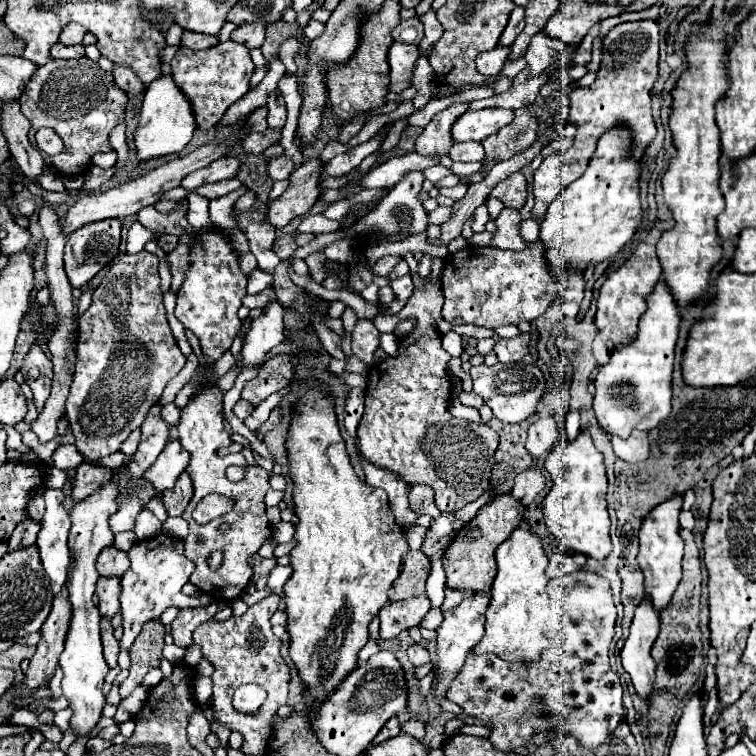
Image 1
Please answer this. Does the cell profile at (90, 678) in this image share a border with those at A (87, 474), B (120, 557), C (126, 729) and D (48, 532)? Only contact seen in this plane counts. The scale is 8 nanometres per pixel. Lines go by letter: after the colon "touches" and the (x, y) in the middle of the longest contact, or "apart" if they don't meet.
A: touches (97, 488)
B: touches (97, 558)
C: apart
D: touches (68, 549)

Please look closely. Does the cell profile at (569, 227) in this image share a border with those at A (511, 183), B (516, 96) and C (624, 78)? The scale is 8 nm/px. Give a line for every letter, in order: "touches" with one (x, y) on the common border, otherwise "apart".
A: apart
B: apart
C: touches (589, 160)

